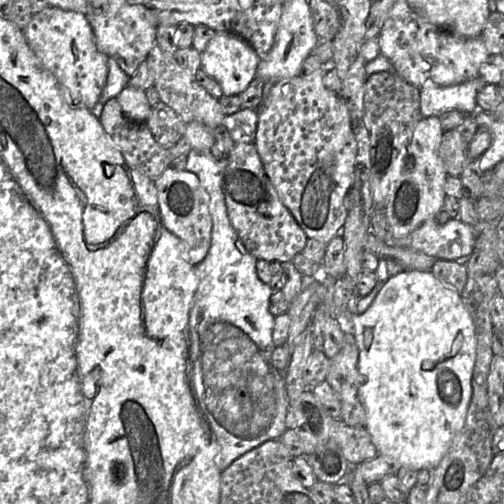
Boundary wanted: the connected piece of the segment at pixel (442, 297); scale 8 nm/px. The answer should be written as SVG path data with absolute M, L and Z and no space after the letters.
M403 270L392 275L385 282L378 282L381 288L368 309L351 317L350 329L359 350L358 357L358 397L366 412L366 425L379 455L390 460L394 467L415 470L433 470L447 452L450 443L464 425L472 395L472 375L476 361L476 334L471 315L466 309L460 293L437 279L431 271Z

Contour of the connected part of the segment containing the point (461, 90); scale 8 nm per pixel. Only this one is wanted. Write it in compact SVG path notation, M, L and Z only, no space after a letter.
M481 77L451 86L438 86L428 80L419 90L423 117L440 117L444 112L458 110L471 115L478 110L477 94L487 84Z

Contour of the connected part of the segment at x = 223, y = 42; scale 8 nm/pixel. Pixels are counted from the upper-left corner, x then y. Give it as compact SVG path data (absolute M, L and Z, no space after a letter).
M216 32L201 53L201 68L221 86L223 95L243 92L256 76L259 57L239 36Z

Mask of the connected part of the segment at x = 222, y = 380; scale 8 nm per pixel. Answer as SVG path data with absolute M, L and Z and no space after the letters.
M191 149L185 171L194 173L209 195L212 218L211 244L205 258L195 266L199 278L198 289L189 315L189 354L193 366L194 396L200 412L207 420L218 444L217 465L223 472L243 454L270 440L279 439L287 430L288 398L285 373L272 364L275 316L269 311L272 290L262 282L256 271L257 259L248 253L228 218L222 177L226 159L217 160L211 153Z

